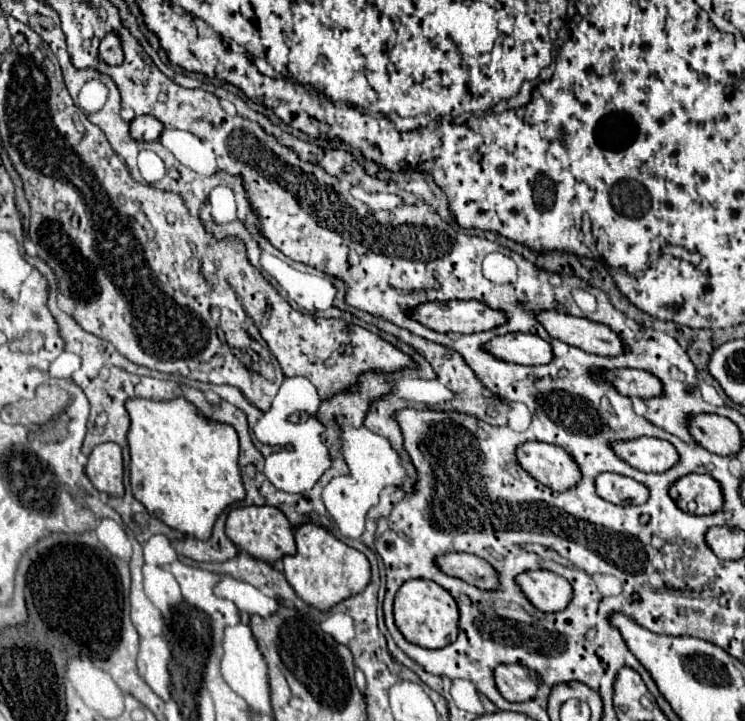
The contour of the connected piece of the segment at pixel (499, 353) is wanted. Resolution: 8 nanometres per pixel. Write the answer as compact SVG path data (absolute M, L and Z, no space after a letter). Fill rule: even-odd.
M506 333L494 337L484 349L500 361L518 365L542 365L552 359L552 347L538 335L530 333Z

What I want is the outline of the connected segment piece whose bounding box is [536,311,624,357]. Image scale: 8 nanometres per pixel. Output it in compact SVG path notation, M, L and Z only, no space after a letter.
M540 311L536 313L536 321L540 321L550 337L580 347L586 353L612 357L624 351L620 337L612 329L584 317L572 317L558 311Z

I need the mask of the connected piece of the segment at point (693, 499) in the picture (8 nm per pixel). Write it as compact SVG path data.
M688 473L674 481L668 489L672 501L690 515L710 515L722 509L724 497L720 491L720 483L716 483L710 475Z

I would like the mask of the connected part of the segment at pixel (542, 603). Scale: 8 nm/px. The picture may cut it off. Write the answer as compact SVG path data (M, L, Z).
M524 571L516 577L516 583L526 599L542 613L562 611L572 599L570 583L552 571Z

